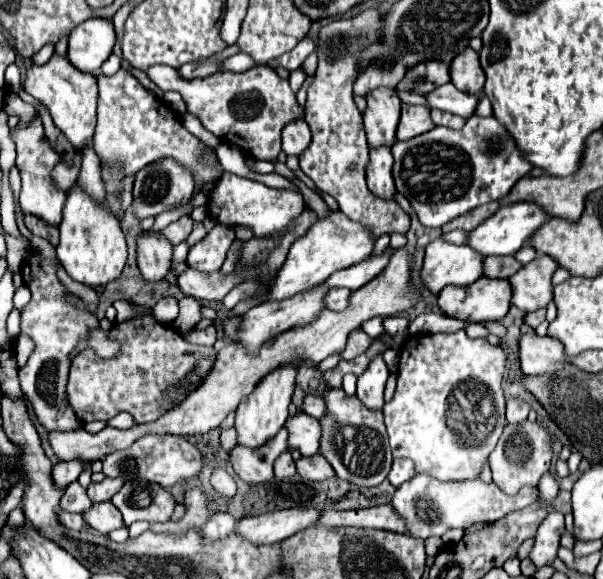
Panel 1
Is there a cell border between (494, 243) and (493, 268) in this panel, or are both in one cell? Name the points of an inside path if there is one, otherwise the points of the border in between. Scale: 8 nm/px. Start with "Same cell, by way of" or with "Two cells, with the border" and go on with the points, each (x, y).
Two cells, with the border (484, 257), (513, 255)

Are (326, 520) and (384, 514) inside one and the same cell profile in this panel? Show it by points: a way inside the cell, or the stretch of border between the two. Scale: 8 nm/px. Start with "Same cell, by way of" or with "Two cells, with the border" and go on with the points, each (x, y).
Same cell, by way of (338, 521)

